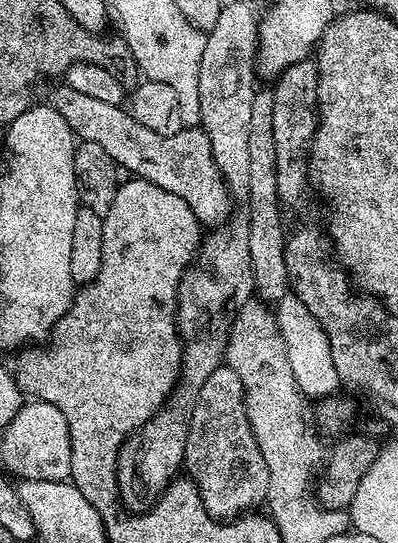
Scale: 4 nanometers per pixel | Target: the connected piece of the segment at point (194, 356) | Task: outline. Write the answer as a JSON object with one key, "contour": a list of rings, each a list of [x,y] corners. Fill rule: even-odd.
{"contour":[[[244,226],[224,227],[210,230],[213,232],[210,235],[208,232],[204,236],[199,252],[199,263],[205,266],[206,275],[196,269],[186,271],[185,276],[181,278],[181,287],[177,290],[177,335],[181,338],[181,374],[177,386],[173,388],[173,394],[169,396],[167,406],[151,416],[140,431],[130,435],[121,446],[120,453],[117,454],[117,493],[120,502],[133,513],[148,511],[157,502],[161,492],[182,470],[189,432],[188,417],[195,405],[195,397],[199,389],[203,389],[203,381],[207,381],[207,377],[211,377],[211,373],[215,373],[215,369],[222,366],[225,347],[229,343],[229,329],[235,318],[235,304],[238,301],[252,300],[255,295],[247,230]]]}

